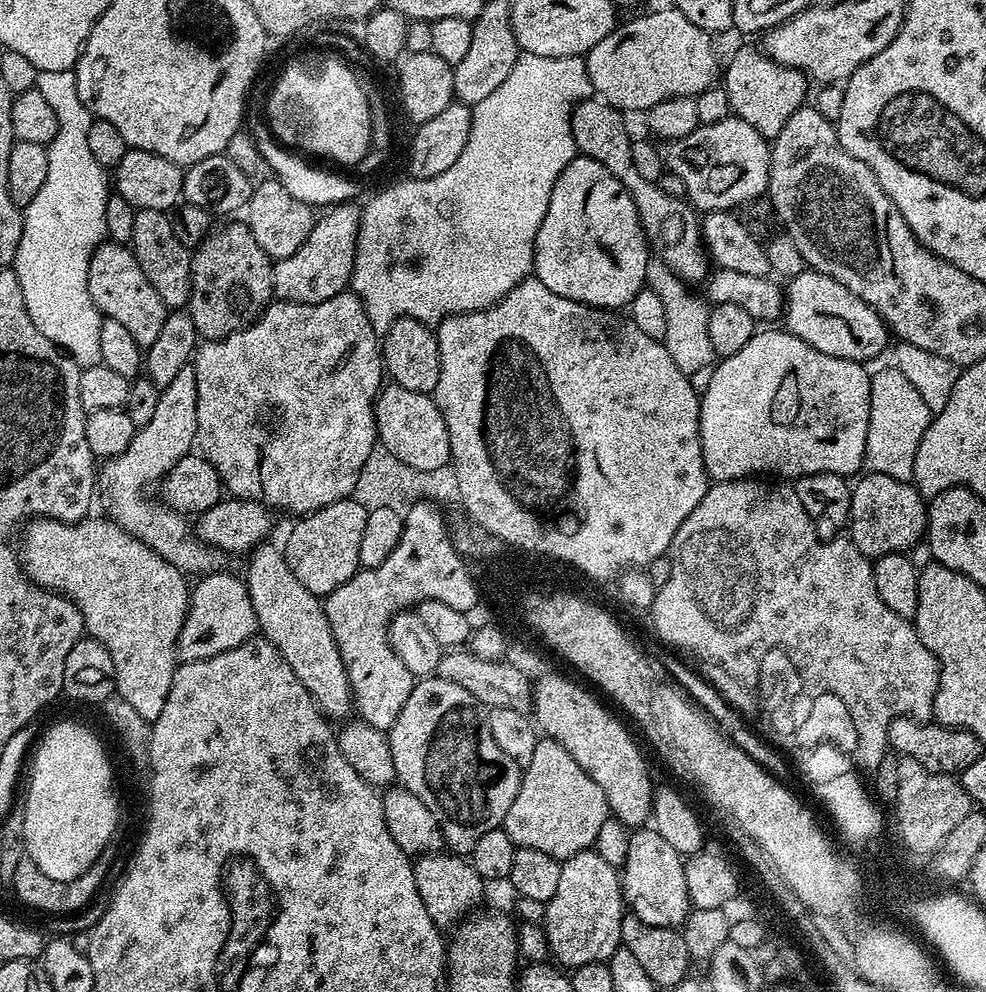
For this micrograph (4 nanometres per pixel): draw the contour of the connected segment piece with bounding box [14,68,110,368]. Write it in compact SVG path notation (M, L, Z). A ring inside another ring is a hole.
M70 68L66 70L46 70L45 72L37 71L35 88L42 94L42 98L46 98L46 103L54 110L54 118L58 118L58 130L54 134L52 141L46 145L48 149L48 157L46 158L46 182L42 182L42 190L38 190L38 194L34 194L34 202L26 205L22 212L24 225L22 226L22 236L18 242L18 250L16 251L14 271L18 274L18 282L22 282L22 298L26 298L26 310L28 311L28 316L34 322L34 326L38 326L38 330L42 330L42 334L46 334L46 338L50 338L50 342L54 342L57 348L71 356L77 364L84 368L92 368L94 365L100 363L102 345L98 342L98 338L102 317L90 298L90 290L88 289L88 263L93 252L101 244L105 243L106 240L106 202L110 195L110 176L101 164L95 160L94 154L90 154L90 145L88 139L86 139L86 134L90 134L90 126L94 117L91 110L82 102L82 98L78 98L75 71Z

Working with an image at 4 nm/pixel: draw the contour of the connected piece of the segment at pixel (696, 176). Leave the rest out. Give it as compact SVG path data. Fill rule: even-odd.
M727 118L713 124L701 124L682 141L673 143L666 152L667 171L678 174L682 178L684 196L693 208L701 213L726 212L739 209L739 204L748 204L751 200L762 197L768 191L770 178L770 162L772 153L769 141L754 126L750 126L739 118Z

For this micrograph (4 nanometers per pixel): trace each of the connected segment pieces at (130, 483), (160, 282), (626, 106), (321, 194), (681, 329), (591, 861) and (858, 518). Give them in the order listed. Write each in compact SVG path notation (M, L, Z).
M189 364L182 368L177 377L170 382L170 386L161 389L153 417L146 427L137 429L135 438L124 454L109 457L99 469L98 488L101 495L112 492L112 496L116 496L116 512L109 516L113 523L119 524L127 531L131 530L132 516L136 516L136 508L140 508L140 516L152 516L152 524L156 524L160 532L168 532L168 536L180 536L180 540L185 540L189 536L189 523L181 513L161 510L157 505L152 512L148 512L147 503L136 496L136 493L146 484L162 480L176 461L191 453L195 445L196 432L197 374L195 367Z
M139 209L134 218L134 234L130 241L132 253L136 255L142 274L150 278L150 286L158 290L164 307L169 310L184 310L192 293L192 252L174 235L172 216L168 212Z
M675 6L668 8L660 8L657 12L648 12L645 16L636 16L633 20L621 23L606 38L602 38L602 42L598 42L598 46L594 46L588 51L586 63L588 65L588 77L592 83L592 91L597 97L603 98L607 103L628 112L647 113L648 109L658 106L658 102L669 100L670 98L678 98L679 96L697 97L700 93L713 87L717 83L718 77L722 72L722 64L716 61L716 48L712 45L713 37L707 32L703 32L698 26L694 26L694 22L690 22L690 18L686 18L686 14L682 14Z
M268 68L261 69L258 82L252 85L251 93L248 97L246 108L246 131L252 136L254 145L260 151L261 161L273 171L271 172L275 179L282 182L282 186L289 191L298 201L307 204L322 206L326 208L340 203L349 203L362 192L361 186L352 178L338 174L336 172L328 172L322 168L312 166L306 162L305 157L290 151L284 147L276 139L272 133L272 129L268 125L264 115L266 112L266 101L272 92L272 85L275 83L275 71Z
M659 258L649 259L644 283L654 290L654 294L658 294L662 307L666 310L666 334L662 343L670 358L674 358L674 366L689 374L694 370L712 368L717 355L714 346L710 346L709 305L694 296L689 285L678 279Z
M589 850L587 852L579 852L574 854L569 860L563 861L561 863L560 869L562 874L558 881L558 894L554 894L554 898L550 898L547 902L548 909L546 910L546 918L543 922L543 930L548 936L548 950L553 957L557 956L562 963L565 964L563 967L565 969L571 970L582 966L583 964L598 964L601 962L606 962L614 954L614 950L618 947L621 947L620 942L620 927L624 921L626 915L626 905L624 903L624 893L620 890L620 878L621 873L614 866L610 866L610 862L605 862L600 855L598 855L595 850Z
M868 472L852 484L850 518L846 532L854 547L864 556L875 558L895 552L907 553L925 539L927 531L928 506L915 483Z

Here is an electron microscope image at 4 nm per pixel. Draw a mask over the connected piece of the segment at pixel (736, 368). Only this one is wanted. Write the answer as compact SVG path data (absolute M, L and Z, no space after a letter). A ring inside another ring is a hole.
M787 330L757 331L738 354L723 357L712 368L710 386L700 396L704 471L716 482L756 478L764 474L760 472L769 472L772 478L814 474L855 477L864 468L866 430L870 426L872 377L864 368L867 367L855 360L822 354Z

